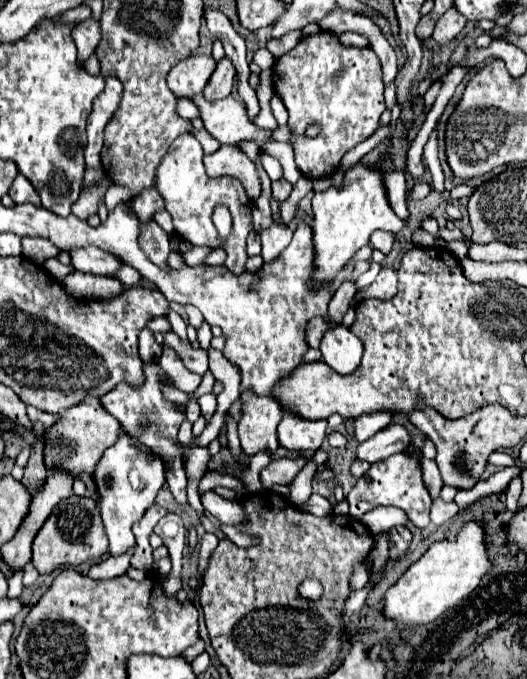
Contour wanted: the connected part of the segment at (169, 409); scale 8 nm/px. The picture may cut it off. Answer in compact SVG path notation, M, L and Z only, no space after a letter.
M146 362L144 366L144 384L142 388L130 388L130 384L116 384L108 394L100 398L102 408L110 412L120 422L120 428L126 436L134 438L146 452L162 454L162 458L172 458L166 464L166 484L178 504L186 504L186 472L182 464L182 450L176 446L176 434L180 424L184 422L184 410L176 404L168 402L162 394L162 384L172 384L168 374L160 368L158 362Z

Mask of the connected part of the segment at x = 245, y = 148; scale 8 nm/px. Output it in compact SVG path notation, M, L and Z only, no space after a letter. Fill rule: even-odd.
M243 140L238 143L238 147L252 160L256 162L258 155L260 154L260 148L253 141Z

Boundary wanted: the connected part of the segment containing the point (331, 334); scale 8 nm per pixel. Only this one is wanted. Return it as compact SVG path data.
M344 326L326 330L322 344L322 362L330 364L332 370L346 376L350 372L356 372L360 358L362 358L362 342Z

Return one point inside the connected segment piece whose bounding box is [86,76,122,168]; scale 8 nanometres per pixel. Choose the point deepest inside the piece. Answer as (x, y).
(105, 105)

